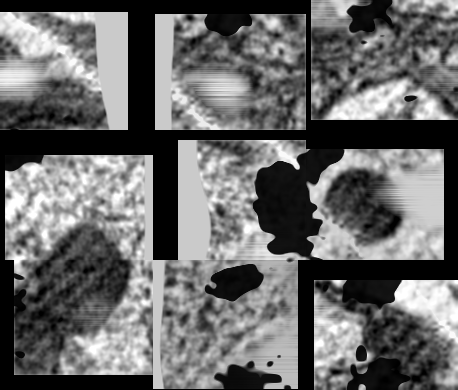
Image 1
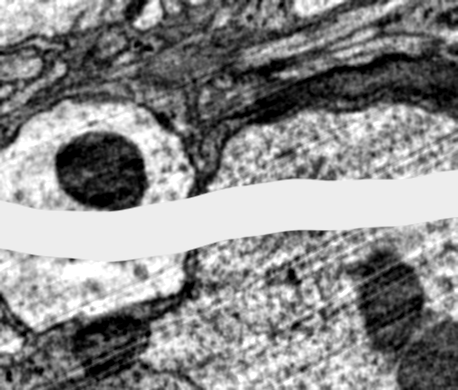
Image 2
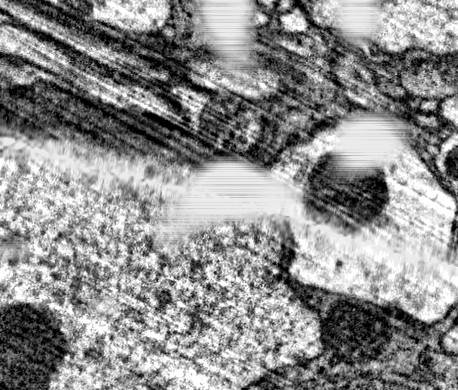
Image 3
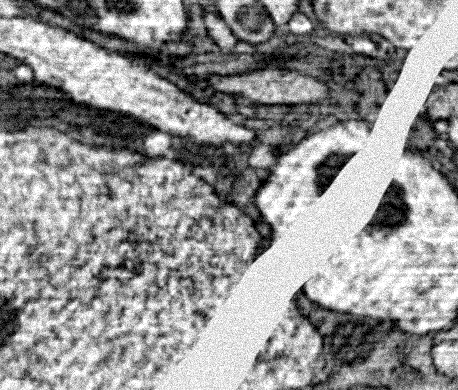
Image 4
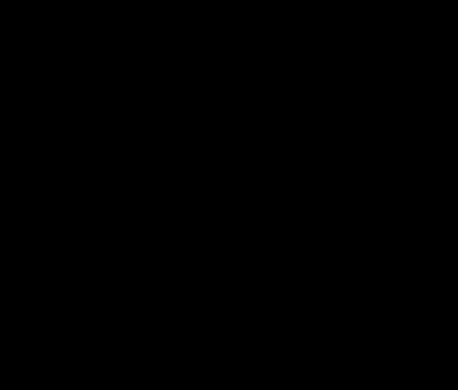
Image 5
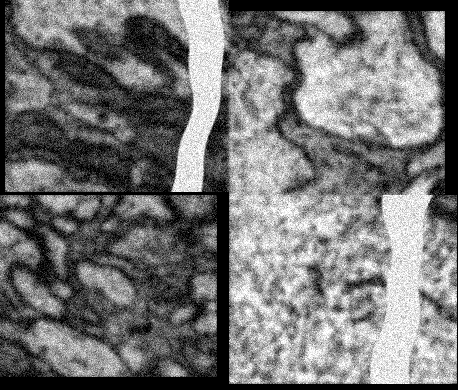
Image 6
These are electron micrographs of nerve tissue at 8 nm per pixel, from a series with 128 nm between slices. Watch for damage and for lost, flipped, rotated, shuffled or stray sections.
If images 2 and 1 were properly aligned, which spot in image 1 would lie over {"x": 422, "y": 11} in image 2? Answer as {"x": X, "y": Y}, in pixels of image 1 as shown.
{"x": 0, "y": 47}

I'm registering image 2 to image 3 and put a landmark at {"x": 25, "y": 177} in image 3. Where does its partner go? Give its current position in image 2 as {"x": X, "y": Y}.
{"x": 445, "y": 150}

